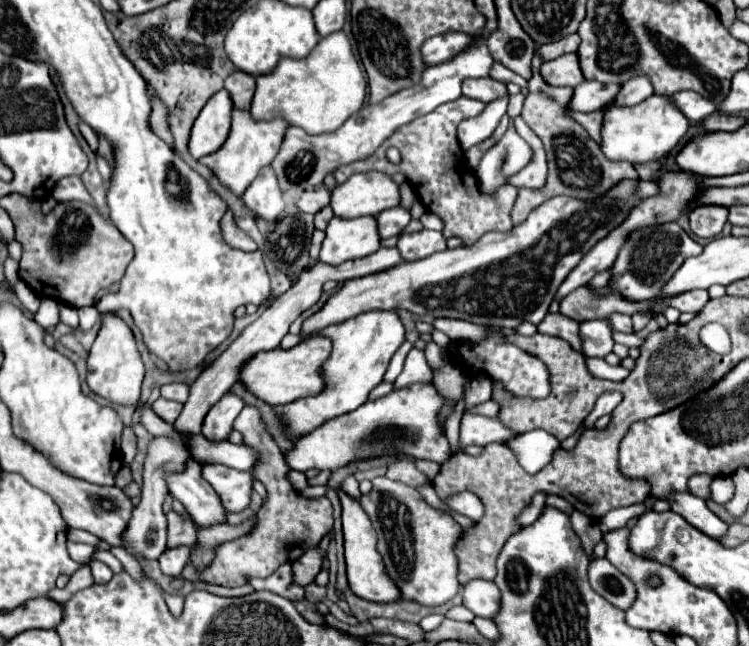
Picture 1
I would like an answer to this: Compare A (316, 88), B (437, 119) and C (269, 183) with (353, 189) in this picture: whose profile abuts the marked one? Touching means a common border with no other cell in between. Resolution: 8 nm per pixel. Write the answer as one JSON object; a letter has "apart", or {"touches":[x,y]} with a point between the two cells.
{"A":"apart","B":{"touches":[366,171]},"C":"apart"}

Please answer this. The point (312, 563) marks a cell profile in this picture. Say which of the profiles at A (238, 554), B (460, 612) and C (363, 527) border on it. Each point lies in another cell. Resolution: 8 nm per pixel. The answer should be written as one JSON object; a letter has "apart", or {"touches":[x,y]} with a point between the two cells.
{"A":{"touches":[302,552]},"B":"apart","C":"apart"}

